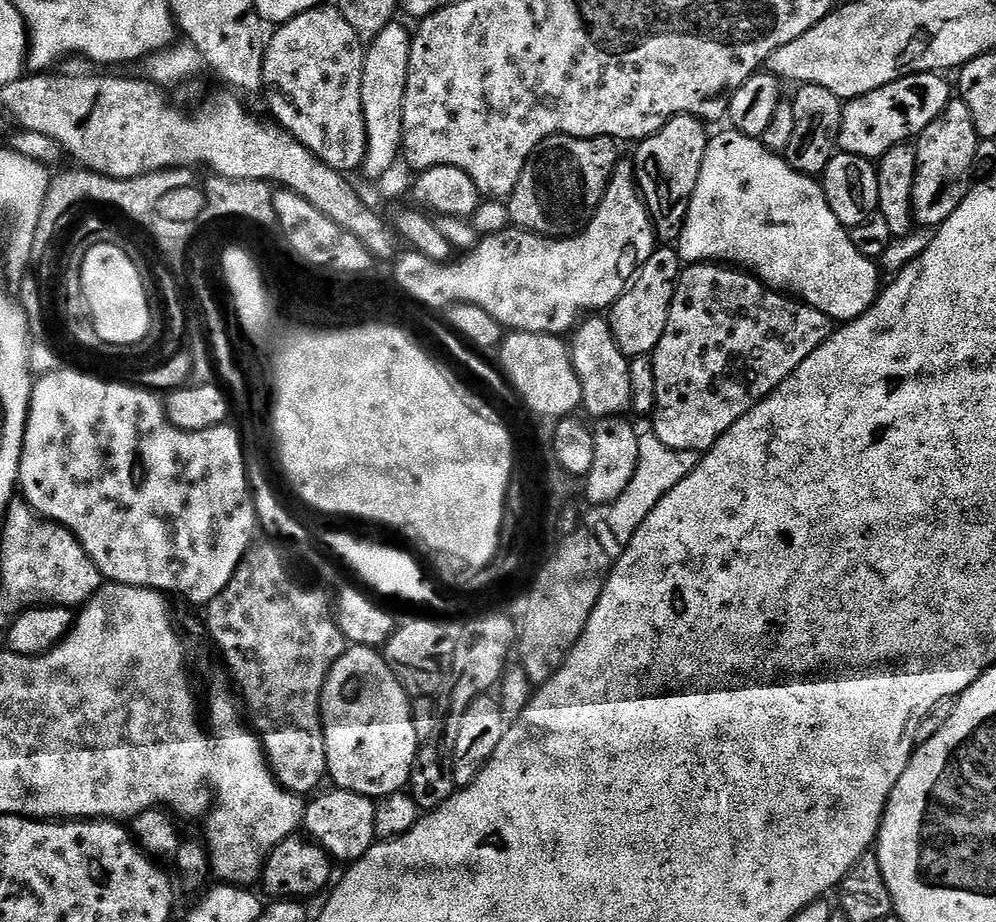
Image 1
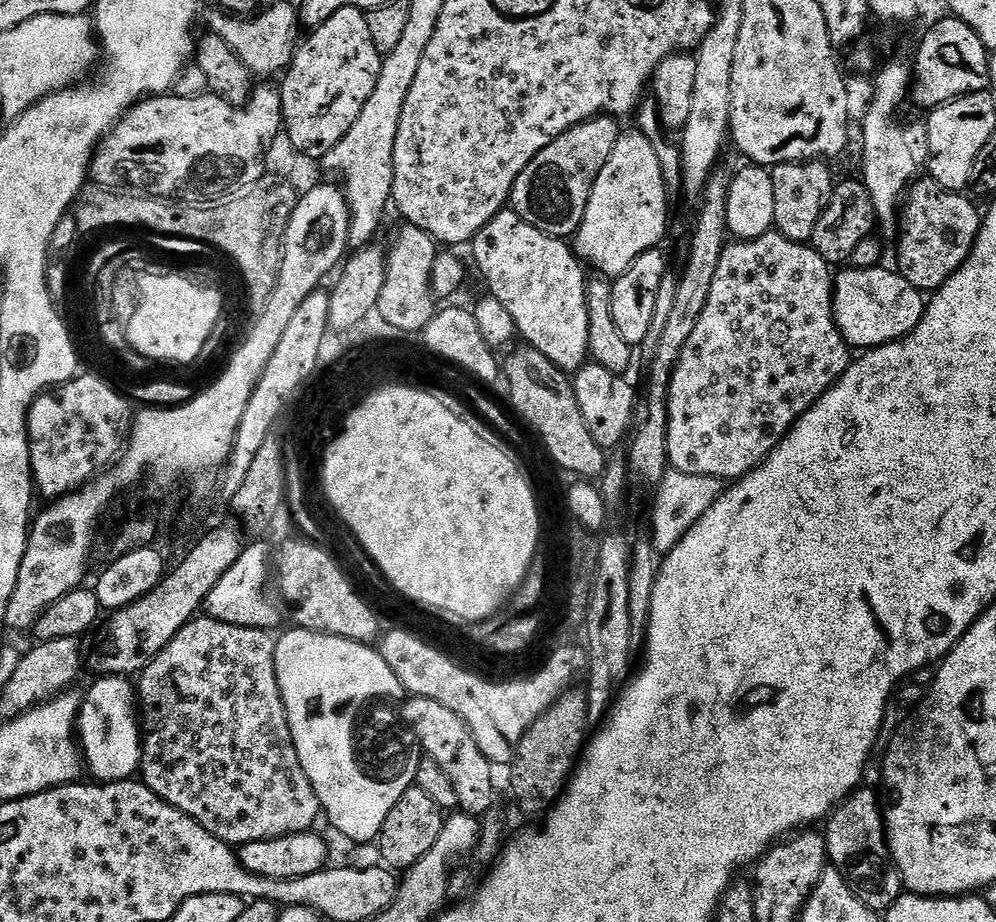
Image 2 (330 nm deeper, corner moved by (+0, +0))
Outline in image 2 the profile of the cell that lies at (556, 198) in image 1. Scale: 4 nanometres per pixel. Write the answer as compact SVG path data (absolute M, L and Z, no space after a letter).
M603 114L593 116L563 132L558 139L550 142L518 174L512 187L511 211L516 212L530 226L551 236L561 238L575 237L586 214L586 202L592 193L594 182L606 166L618 138L622 135L617 117Z

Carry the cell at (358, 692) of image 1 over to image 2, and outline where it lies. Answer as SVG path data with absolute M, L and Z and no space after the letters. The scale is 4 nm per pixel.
M299 626L293 627L293 632L288 632L283 637L279 637L276 648L276 672L279 674L280 688L284 694L284 704L288 710L288 721L290 722L290 730L292 731L292 737L294 738L294 746L298 750L298 758L303 764L303 769L307 772L307 777L310 778L312 785L314 786L318 798L320 799L321 809L326 813L326 820L333 824L342 835L348 840L353 840L356 844L368 844L372 839L374 841L381 835L383 830L383 824L390 817L390 812L394 808L395 804L403 797L405 791L409 789L409 785L406 782L401 784L391 784L386 786L384 784L372 784L372 780L364 780L364 776L360 776L359 770L354 763L354 733L352 731L352 714L358 712L360 709L358 706L359 700L366 699L369 694L375 694L376 692L393 692L394 682L396 681L395 672L389 671L388 663L380 657L379 651L375 647L367 644L360 644L356 640L347 640L341 636L328 636L324 632L314 632L310 628L301 628Z

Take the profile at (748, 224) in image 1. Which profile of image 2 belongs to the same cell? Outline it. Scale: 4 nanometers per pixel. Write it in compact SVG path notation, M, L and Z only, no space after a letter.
M845 267L844 272L835 277L832 297L832 315L840 327L845 342L853 349L871 350L883 344L903 340L918 326L924 317L926 307L925 293L919 292L913 284L906 282L899 271L879 268Z

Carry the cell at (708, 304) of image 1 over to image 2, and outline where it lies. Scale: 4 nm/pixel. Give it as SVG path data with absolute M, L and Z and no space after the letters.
M775 230L753 240L733 239L725 243L722 262L718 262L718 271L714 273L714 282L710 285L710 298L706 298L706 310L702 310L702 318L698 318L694 334L690 334L686 346L682 346L682 354L676 369L672 371L672 381L668 384L668 462L675 471L713 476L725 482L741 480L778 447L784 435L796 424L796 419L806 414L806 410L810 410L818 398L825 396L850 363L850 346L836 325L836 317L832 315L833 295L833 269L822 258L822 254L812 249L811 243L799 244Z

